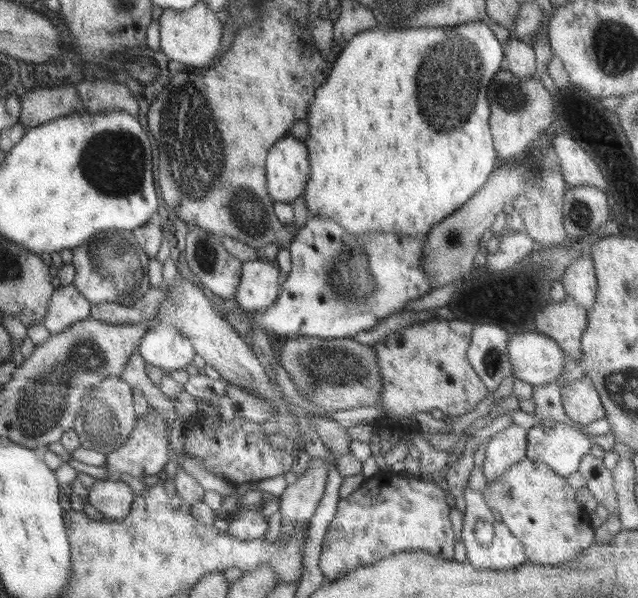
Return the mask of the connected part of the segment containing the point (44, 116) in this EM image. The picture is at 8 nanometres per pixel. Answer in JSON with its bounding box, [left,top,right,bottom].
[17,84,87,128]

